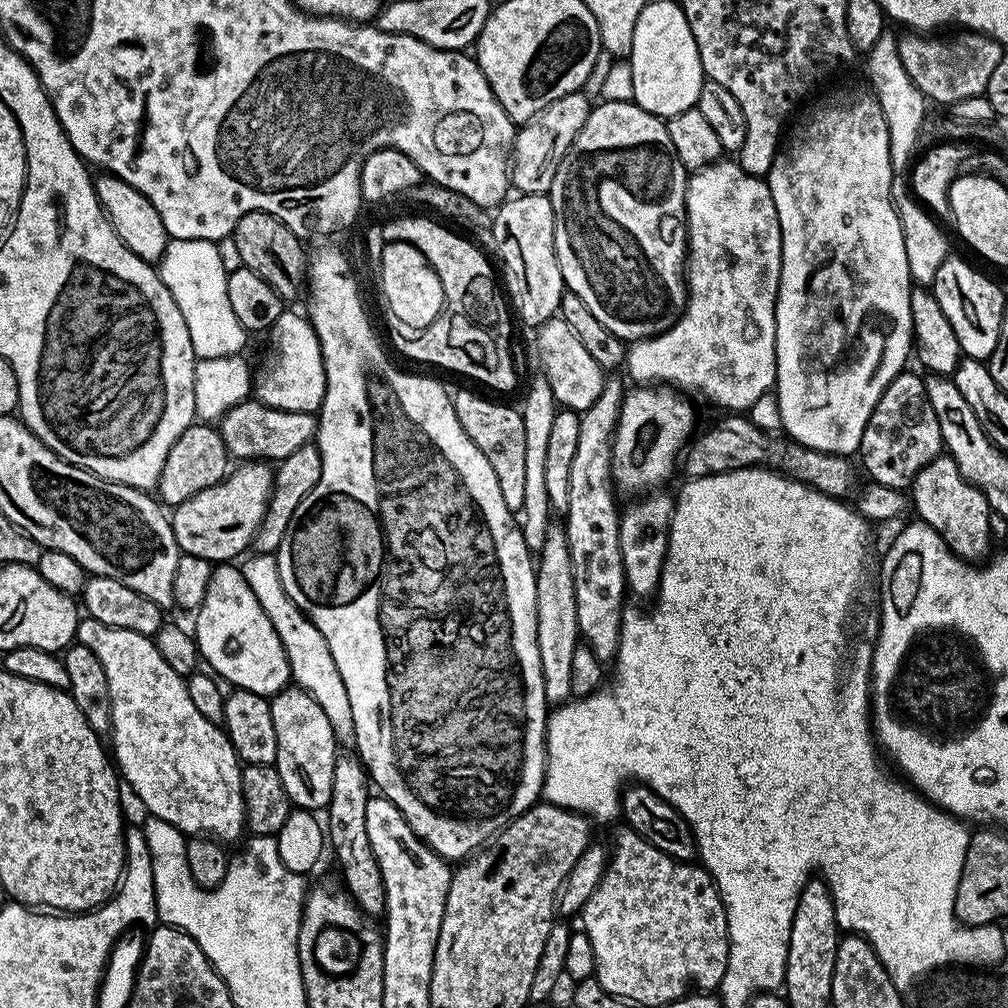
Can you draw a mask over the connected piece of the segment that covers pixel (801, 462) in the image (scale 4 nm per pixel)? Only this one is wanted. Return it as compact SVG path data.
M740 414L725 416L728 417L721 424L706 429L700 437L697 435L691 441L686 452L689 477L713 476L719 472L732 472L735 468L775 466L781 473L791 476L793 480L802 480L828 496L844 498L852 487L851 492L857 487L856 472L852 469L853 461L849 457L835 456L829 452L815 452L812 448L803 448L801 444L785 442L783 439L771 440L768 437L771 435L752 423L751 419Z

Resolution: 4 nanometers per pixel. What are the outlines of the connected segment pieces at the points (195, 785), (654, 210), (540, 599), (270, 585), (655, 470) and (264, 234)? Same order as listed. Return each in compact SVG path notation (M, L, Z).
M84 618L76 627L76 640L90 646L106 670L106 686L110 686L112 707L110 741L116 747L114 764L123 783L127 787L129 784L133 794L148 807L147 815L162 818L162 822L174 826L189 837L206 836L217 842L225 842L245 835L244 799L240 781L242 761L228 741L228 733L223 727L210 723L199 713L197 706L190 700L185 677L170 670L170 662L158 654L155 639L134 634L134 630L122 630Z
M604 100L593 107L586 118L586 126L578 130L578 138L566 150L562 162L558 166L558 174L554 174L554 182L546 195L550 198L554 210L554 250L558 254L558 266L562 270L564 287L567 291L578 294L582 302L586 302L586 310L606 326L618 339L625 342L645 340L647 336L656 336L664 332L671 324L680 319L686 303L686 253L688 251L688 229L684 218L686 206L686 190L688 189L689 169L682 166L678 154L674 150L674 142L670 142L667 123L661 117L642 110L632 100L614 102Z
M549 523L545 542L538 553L535 566L538 658L542 662L542 678L549 705L559 706L572 696L570 669L574 650L581 643L578 630L578 602L574 602L574 578L563 523Z
M252 554L244 562L242 571L246 582L250 582L250 590L254 590L258 602L262 602L262 610L266 610L266 618L274 622L274 630L278 630L278 638L282 638L282 646L288 655L288 665L292 668L291 679L299 687L305 688L318 702L318 706L322 706L326 718L330 718L330 726L336 731L337 741L351 741L354 718L350 710L350 698L338 674L338 666L330 654L330 646L326 646L326 638L322 638L322 634L305 616L304 611L292 601L290 594L286 594L282 578L278 574L275 555Z
M636 386L633 389L625 395L620 405L620 420L616 423L616 435L612 438L611 479L619 491L621 488L624 492L647 493L659 489L656 487L663 480L671 478L676 455L685 451L693 435L696 412L688 401L691 399L675 387Z
M265 212L242 214L230 238L234 246L238 246L243 267L254 270L262 282L270 282L273 290L285 301L291 302L299 294L300 288L302 292L306 284L305 245L277 216Z

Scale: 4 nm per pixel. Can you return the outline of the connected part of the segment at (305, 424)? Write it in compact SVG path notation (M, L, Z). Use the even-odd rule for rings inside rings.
M249 398L235 404L225 416L220 417L218 431L228 447L229 457L236 459L237 456L240 462L279 462L290 458L294 450L302 450L302 446L315 441L317 423L315 412L278 410L266 406L261 400Z

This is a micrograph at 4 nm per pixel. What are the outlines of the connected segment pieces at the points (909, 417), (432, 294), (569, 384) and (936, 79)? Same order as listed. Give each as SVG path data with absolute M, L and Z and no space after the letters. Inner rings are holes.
M911 370L899 372L890 386L884 388L882 398L878 398L878 406L874 406L862 434L858 459L868 471L867 479L882 486L907 489L916 473L941 452L938 418L934 418L934 406L930 406L924 376L915 376Z
M401 240L385 243L378 257L380 263L380 290L392 310L393 316L412 330L423 330L438 318L444 308L444 291L438 274L428 264L428 259L414 246Z
M553 318L539 325L536 336L536 348L540 351L540 364L542 373L549 380L557 405L561 409L571 409L574 412L585 412L600 393L600 385L606 379L605 369L590 358L590 353L574 338L574 330L566 326L566 322L559 318Z
M957 31L953 40L939 40L936 34L904 34L896 41L898 58L906 66L906 74L929 101L953 106L960 100L983 96L987 93L990 74L998 66L1005 45L980 32Z

